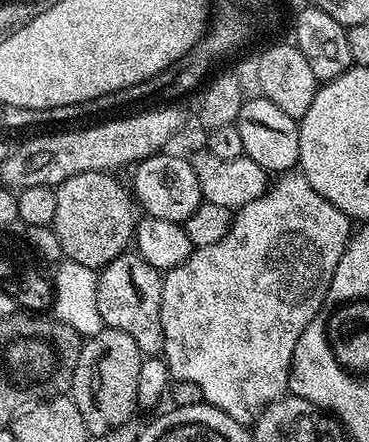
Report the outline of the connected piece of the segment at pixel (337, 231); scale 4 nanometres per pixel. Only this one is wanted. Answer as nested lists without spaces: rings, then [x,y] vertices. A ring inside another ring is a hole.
[[[287,171],[277,178],[278,181],[267,188],[264,195],[252,199],[252,203],[242,206],[233,214],[230,222],[230,230],[220,243],[212,243],[212,247],[195,249],[184,263],[180,263],[174,269],[169,270],[162,278],[162,298],[160,299],[160,323],[164,327],[164,347],[162,353],[166,359],[166,365],[170,369],[171,378],[174,381],[187,381],[196,383],[200,387],[202,399],[205,404],[215,405],[220,411],[232,415],[244,426],[253,426],[257,417],[267,409],[274,400],[284,397],[290,388],[290,364],[292,355],[296,351],[296,343],[300,343],[300,335],[304,335],[304,327],[312,323],[312,319],[320,311],[324,299],[328,295],[328,287],[332,283],[332,275],[336,271],[336,263],[340,263],[340,255],[344,255],[346,245],[352,236],[351,218],[344,215],[320,191],[308,183],[308,179],[300,171]]]

